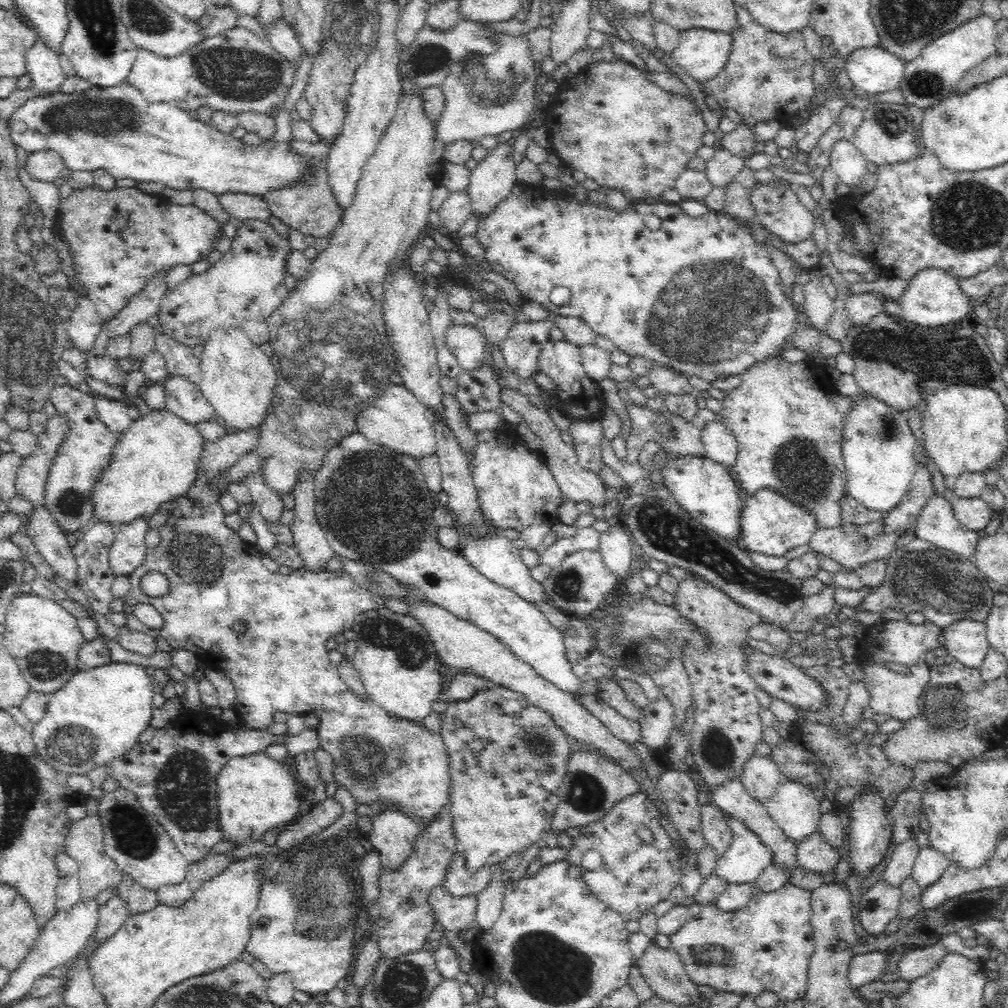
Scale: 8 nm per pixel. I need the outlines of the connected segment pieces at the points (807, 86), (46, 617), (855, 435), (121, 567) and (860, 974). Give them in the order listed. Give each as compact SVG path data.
M735 4L736 28L731 32L731 54L724 68L712 80L702 84L702 92L710 94L721 107L732 108L742 115L742 122L732 133L726 134L720 146L744 158L754 154L754 137L750 128L760 122L770 122L778 118L778 112L794 112L803 109L815 93L813 83L814 61L806 51L803 34L786 36L774 33L753 20L751 13Z
M32 593L19 594L12 600L3 625L4 646L14 657L32 691L50 696L79 671L78 654L87 640L77 625L77 619L56 602Z
M867 396L860 400L846 418L842 455L846 470L848 495L868 510L888 514L899 508L916 473L915 436L907 423L906 413L894 410Z
M144 518L134 521L114 528L115 538L108 556L111 573L116 577L128 577L145 562L148 548L145 546L144 536L149 526Z
M872 952L856 956L849 965L849 984L858 987L877 981L885 974L889 966L889 953Z

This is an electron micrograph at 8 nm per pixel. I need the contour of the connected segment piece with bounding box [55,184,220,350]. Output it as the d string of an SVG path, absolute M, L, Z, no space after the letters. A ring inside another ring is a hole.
M93 184L91 187L74 189L72 194L61 200L58 216L60 233L69 248L69 256L74 263L74 275L71 276L71 289L75 295L75 307L64 321L63 327L69 336L71 345L78 350L88 350L101 331L102 325L118 314L132 300L136 293L144 290L148 282L156 276L166 274L177 265L190 265L206 261L208 255L218 244L220 225L195 204L180 206L172 204L164 196L164 188L158 194L151 195L138 187L116 187L105 191Z

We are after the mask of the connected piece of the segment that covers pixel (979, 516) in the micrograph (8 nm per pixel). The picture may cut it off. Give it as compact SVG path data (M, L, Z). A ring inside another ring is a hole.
M982 498L952 500L956 519L967 530L983 533L992 520L993 509Z

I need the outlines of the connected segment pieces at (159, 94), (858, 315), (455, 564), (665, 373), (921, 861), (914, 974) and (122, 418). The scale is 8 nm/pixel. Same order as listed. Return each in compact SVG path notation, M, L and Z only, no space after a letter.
M239 27L219 36L205 38L181 56L166 58L140 49L125 81L142 92L144 98L152 104L170 103L187 112L196 110L199 106L207 106L214 111L256 111L269 115L274 107L280 108L293 84L295 73L296 69L290 63L286 63L268 43L262 42L256 34L247 29Z
M872 293L853 294L845 300L845 311L851 326L865 325L878 314L885 312L883 298Z
M356 431L325 454L324 462L315 474L315 494L318 524L336 556L342 555L353 561L370 564L388 572L405 586L417 588L432 605L491 634L500 644L509 648L518 660L529 664L544 680L572 696L586 695L584 683L574 673L566 655L562 631L548 622L546 616L530 602L490 582L474 570L459 551L452 552L439 546L439 528L433 519L433 511L438 507L436 495L427 488L416 459L376 444Z
M656 365L649 370L647 374L650 384L658 390L660 396L666 394L698 394L699 390L690 384L690 380L680 371L668 369L662 365Z
M924 847L916 857L911 874L920 886L927 887L942 876L950 863L946 853L934 847Z
M942 942L920 949L912 948L906 956L901 955L898 976L909 983L916 981L918 978L924 977L928 972L932 972L950 954L950 950Z
M93 392L91 393L95 400L95 407L99 419L109 428L114 435L120 436L128 430L131 420L126 413L128 408L125 400L109 399Z

